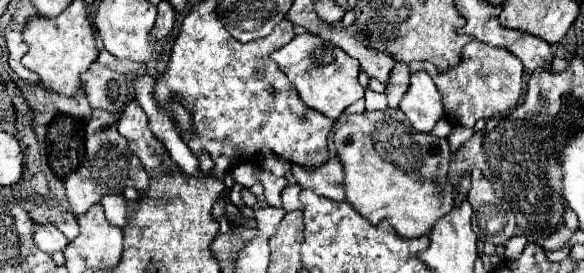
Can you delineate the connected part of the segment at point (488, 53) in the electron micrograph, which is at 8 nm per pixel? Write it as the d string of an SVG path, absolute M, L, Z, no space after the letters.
M471 41L463 47L461 63L445 73L441 73L433 63L427 61L413 61L409 63L411 73L427 71L437 85L443 105L445 105L445 119L451 125L461 127L473 127L479 119L487 119L495 113L503 113L507 109L517 107L521 97L521 77L523 77L523 65L521 61L511 55L505 49L489 47L479 41Z

